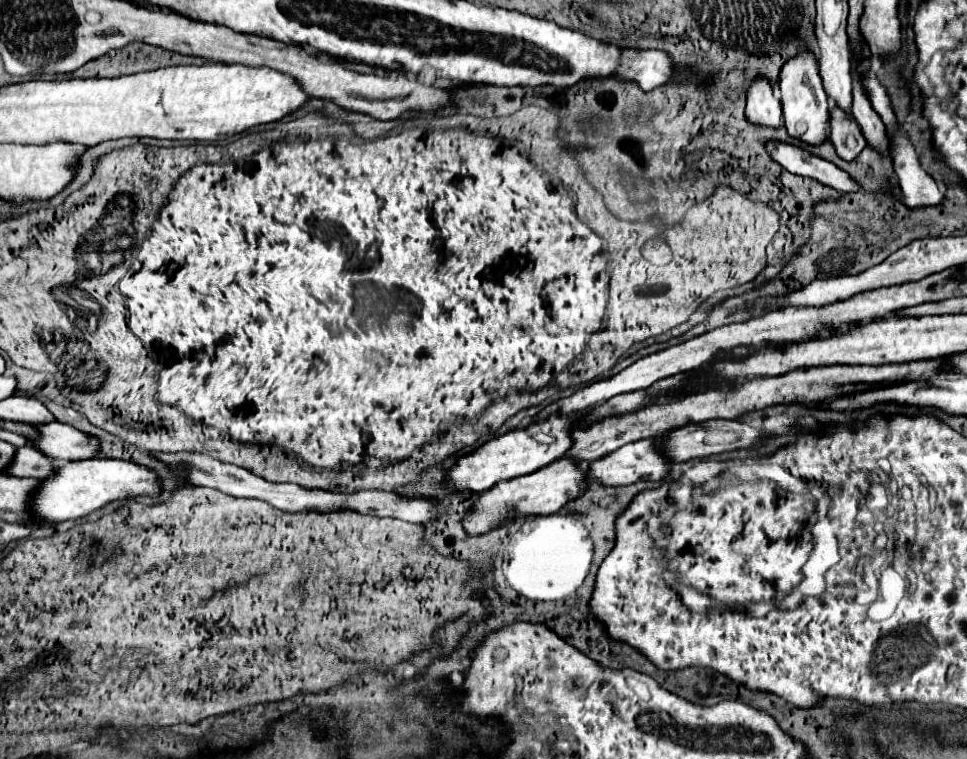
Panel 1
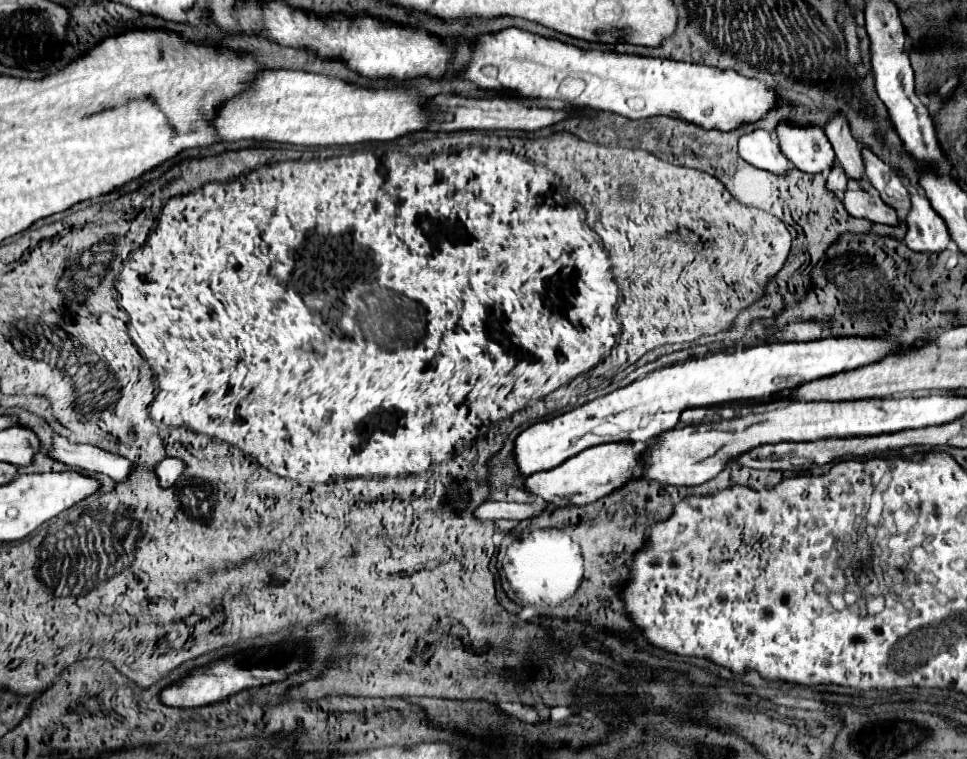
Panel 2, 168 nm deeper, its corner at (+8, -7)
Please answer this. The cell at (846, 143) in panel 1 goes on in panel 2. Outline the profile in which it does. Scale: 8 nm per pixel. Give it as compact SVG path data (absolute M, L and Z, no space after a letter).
M836 162L836 166L832 166L832 170L826 176L826 186L832 192L844 192L846 184L848 184L848 178L844 178L844 170L840 170L840 164Z

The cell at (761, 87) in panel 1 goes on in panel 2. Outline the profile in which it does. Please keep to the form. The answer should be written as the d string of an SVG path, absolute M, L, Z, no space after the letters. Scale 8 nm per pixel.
M756 128L750 134L742 134L738 140L738 154L746 162L752 162L752 166L770 170L774 174L786 174L790 168L794 168L792 162L788 162L780 152L774 136L768 134L764 128Z

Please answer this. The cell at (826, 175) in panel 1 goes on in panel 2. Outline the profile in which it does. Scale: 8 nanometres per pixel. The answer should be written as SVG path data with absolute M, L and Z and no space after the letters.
M846 188L844 194L840 196L840 200L844 202L844 208L848 210L848 214L856 216L856 218L868 218L872 222L882 222L882 224L898 224L898 216L896 212L878 196L878 194L868 194L862 188L850 190Z

